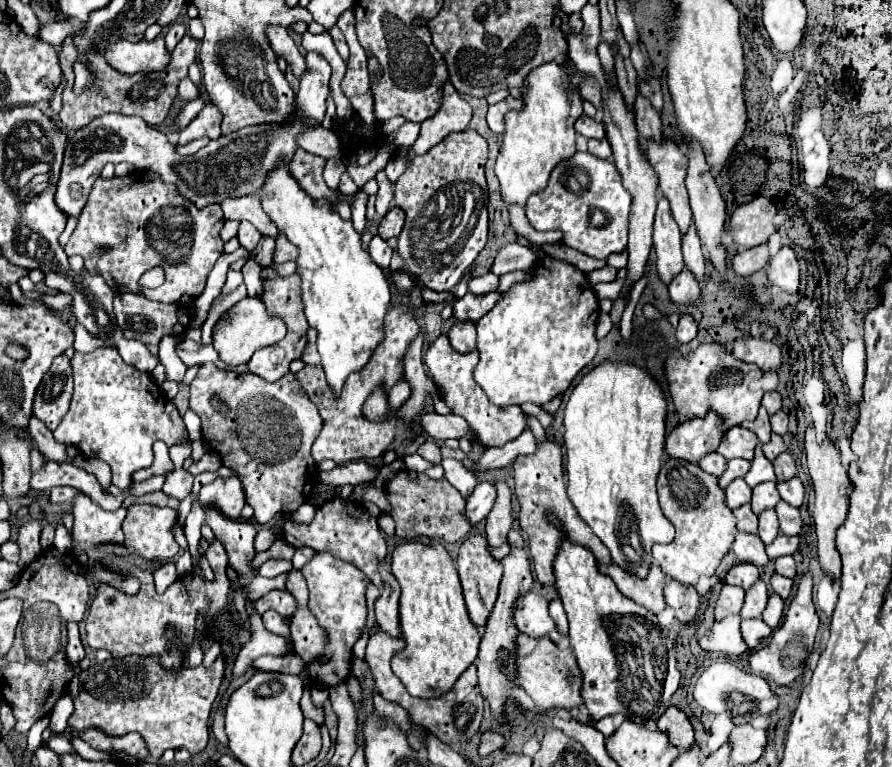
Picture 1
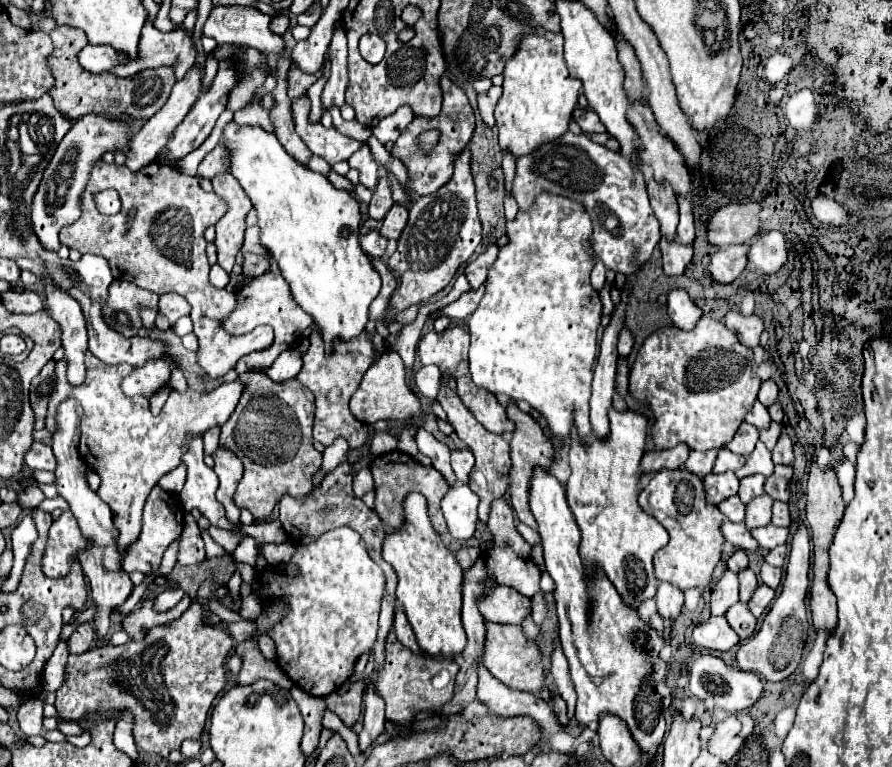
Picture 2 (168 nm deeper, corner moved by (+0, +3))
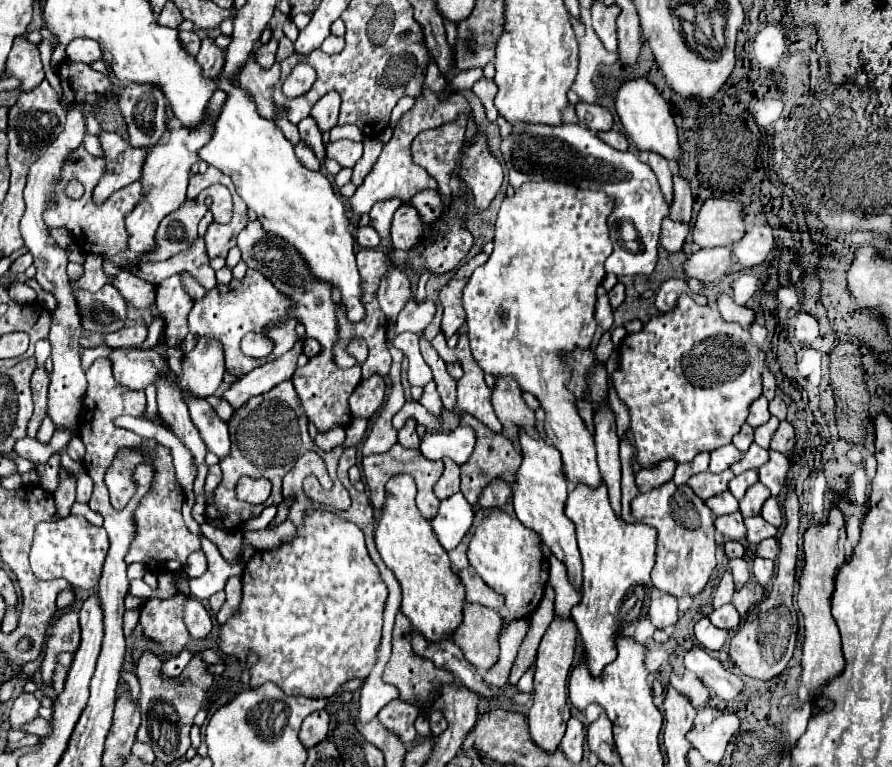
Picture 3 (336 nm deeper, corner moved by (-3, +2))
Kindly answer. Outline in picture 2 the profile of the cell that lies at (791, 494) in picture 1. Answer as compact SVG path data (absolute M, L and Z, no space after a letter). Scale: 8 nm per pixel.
M775 465L773 475L765 481L765 491L769 497L779 501L789 501L789 481L791 481L793 469L791 465Z

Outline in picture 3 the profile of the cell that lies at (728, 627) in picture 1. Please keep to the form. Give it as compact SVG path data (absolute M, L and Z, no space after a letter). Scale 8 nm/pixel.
M704 616L704 618L694 626L694 630L696 630L698 642L700 642L704 648L708 648L708 650L720 650L720 648L724 646L724 642L728 640L728 632L716 628L716 626L710 622L708 616Z

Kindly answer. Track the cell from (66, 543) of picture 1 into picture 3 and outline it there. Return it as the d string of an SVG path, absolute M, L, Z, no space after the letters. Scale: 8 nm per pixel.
M68 516L52 522L40 522L36 526L36 534L30 550L30 566L32 572L42 580L64 578L76 588L92 590L94 586L98 586L108 548L109 539L106 530L92 526L82 516Z

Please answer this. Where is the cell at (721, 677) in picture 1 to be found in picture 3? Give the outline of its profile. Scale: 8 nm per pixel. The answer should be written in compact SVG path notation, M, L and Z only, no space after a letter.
M692 648L690 652L686 652L684 666L688 672L696 674L704 682L704 686L714 690L720 700L730 702L744 690L744 682L736 674L724 670L720 660L712 658L700 648Z

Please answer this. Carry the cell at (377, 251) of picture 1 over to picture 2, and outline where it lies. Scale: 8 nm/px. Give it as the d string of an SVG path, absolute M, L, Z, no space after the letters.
M377 229L369 231L367 235L361 235L359 237L359 243L361 243L361 249L369 257L381 257L385 253L385 247L387 247L387 239Z

